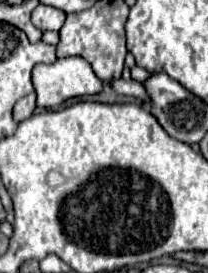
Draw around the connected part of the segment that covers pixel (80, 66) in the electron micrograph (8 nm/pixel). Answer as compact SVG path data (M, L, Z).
M65 57L65 59L57 59L51 65L37 65L33 69L33 87L37 93L37 107L51 109L73 97L101 93L103 81L93 73L91 65L83 57Z

